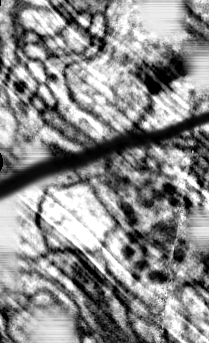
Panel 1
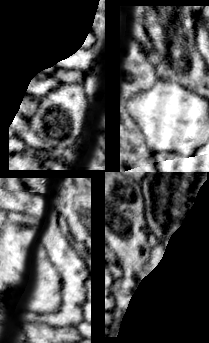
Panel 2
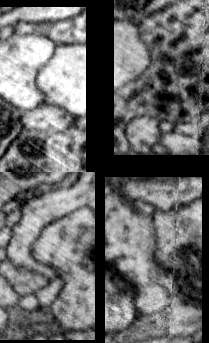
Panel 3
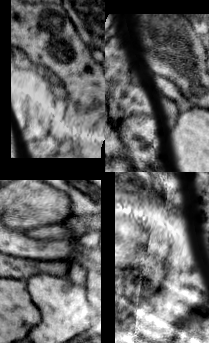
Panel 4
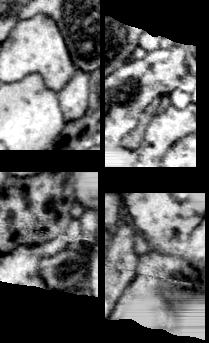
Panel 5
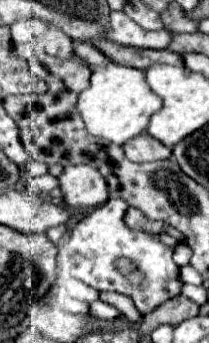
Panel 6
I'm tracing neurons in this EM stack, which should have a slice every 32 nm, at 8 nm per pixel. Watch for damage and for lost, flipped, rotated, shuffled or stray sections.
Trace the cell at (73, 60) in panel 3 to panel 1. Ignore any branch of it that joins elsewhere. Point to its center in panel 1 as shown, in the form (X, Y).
(73, 216)

